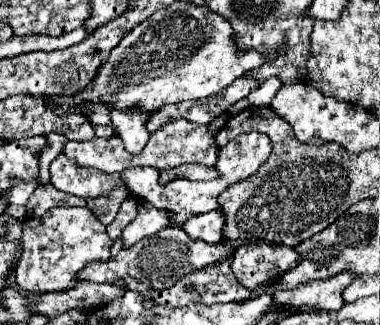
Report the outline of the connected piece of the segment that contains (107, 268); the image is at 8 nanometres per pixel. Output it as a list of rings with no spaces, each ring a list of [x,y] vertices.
[[[170,225],[170,227],[164,227],[160,233],[148,237],[148,239],[142,239],[128,249],[122,249],[114,259],[88,263],[88,267],[84,267],[84,271],[80,271],[78,277],[84,281],[108,283],[108,281],[130,275],[152,289],[168,289],[184,275],[188,275],[200,267],[208,267],[208,263],[216,263],[218,259],[232,257],[234,251],[236,251],[236,243],[232,243],[232,241],[222,239],[220,243],[202,243],[202,241],[190,239],[184,229]]]

